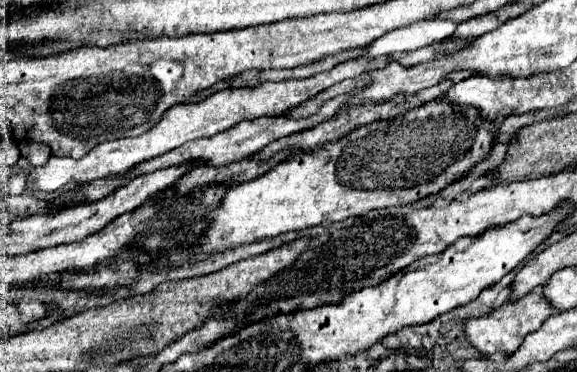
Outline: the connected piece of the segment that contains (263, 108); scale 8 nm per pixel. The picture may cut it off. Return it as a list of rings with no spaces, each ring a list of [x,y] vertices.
[[[446,38],[440,42],[434,42],[422,50],[416,52],[408,52],[408,54],[398,54],[398,56],[362,56],[358,60],[350,60],[350,62],[342,62],[338,66],[334,66],[328,72],[316,74],[312,78],[306,80],[284,80],[284,82],[266,82],[260,84],[256,88],[242,88],[242,90],[220,90],[212,96],[208,96],[206,100],[198,102],[198,104],[178,104],[172,106],[170,110],[166,110],[166,114],[162,116],[162,120],[150,128],[146,134],[136,136],[136,138],[122,138],[122,140],[112,140],[112,142],[102,142],[98,144],[92,152],[88,152],[84,158],[74,160],[74,158],[56,158],[52,156],[50,162],[46,166],[40,168],[28,168],[28,160],[20,158],[18,166],[28,174],[28,182],[34,184],[36,190],[40,192],[56,192],[60,190],[64,184],[68,182],[78,182],[78,184],[86,184],[86,182],[94,182],[98,178],[108,178],[114,174],[124,174],[126,170],[130,170],[134,164],[140,164],[144,160],[156,158],[160,154],[166,154],[186,142],[198,140],[198,138],[210,138],[222,130],[228,130],[230,126],[242,122],[242,120],[254,120],[260,116],[274,116],[274,114],[286,114],[292,108],[300,106],[302,102],[306,102],[308,98],[320,94],[322,90],[346,80],[346,78],[356,78],[364,72],[370,70],[378,70],[384,68],[392,58],[400,60],[402,64],[418,64],[418,62],[426,62],[432,60],[436,54],[446,54],[446,52],[458,52],[460,48],[468,46],[472,40],[454,40],[454,38]]]

